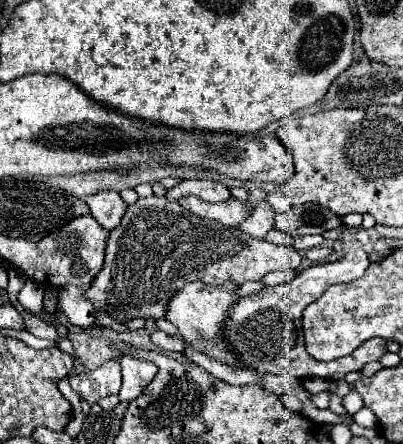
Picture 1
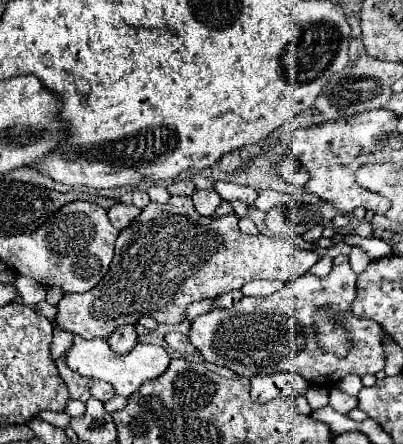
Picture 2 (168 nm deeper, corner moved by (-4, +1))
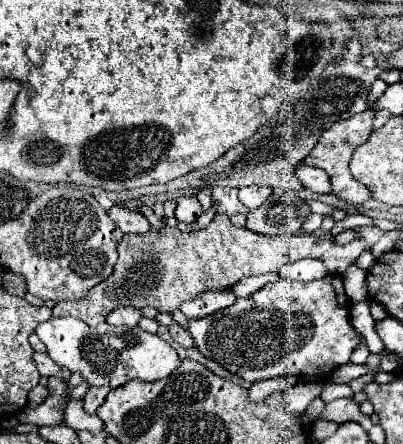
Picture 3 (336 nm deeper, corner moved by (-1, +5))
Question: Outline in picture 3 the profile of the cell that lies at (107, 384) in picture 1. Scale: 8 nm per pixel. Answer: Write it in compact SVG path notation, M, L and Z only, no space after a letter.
M117 307L113 309L113 313L109 313L107 323L109 325L127 325L127 327L135 327L139 323L139 319L143 317L143 311L137 307Z

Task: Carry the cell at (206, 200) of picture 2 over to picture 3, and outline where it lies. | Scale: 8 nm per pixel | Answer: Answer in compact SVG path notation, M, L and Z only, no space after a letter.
M181 197L177 201L177 209L175 209L177 221L193 223L199 215L201 215L201 205L199 205L197 197Z

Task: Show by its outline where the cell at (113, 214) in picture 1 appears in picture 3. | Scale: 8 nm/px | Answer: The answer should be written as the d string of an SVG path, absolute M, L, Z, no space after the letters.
M111 207L109 209L109 217L119 225L119 229L123 233L143 235L143 233L149 233L149 229L151 229L151 225L143 217L143 213L131 211L131 209L125 209L125 207Z

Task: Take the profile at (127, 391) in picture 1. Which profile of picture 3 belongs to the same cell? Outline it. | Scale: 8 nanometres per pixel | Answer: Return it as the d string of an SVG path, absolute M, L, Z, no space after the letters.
M51 317L49 321L39 323L35 327L35 333L47 345L49 357L61 369L67 369L71 373L81 373L81 377L91 387L109 385L111 389L115 389L131 379L157 381L169 377L181 363L177 351L167 341L139 327L109 325L109 323L89 327L75 317L65 317L65 319Z

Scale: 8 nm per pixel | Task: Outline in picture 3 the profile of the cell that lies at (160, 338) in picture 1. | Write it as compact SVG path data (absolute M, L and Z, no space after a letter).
M171 325L169 327L169 333L171 333L171 337L179 343L179 345L183 345L183 347L193 347L195 343L193 343L193 337L191 337L191 333L187 331L187 329L183 329L183 327L179 327L179 325Z

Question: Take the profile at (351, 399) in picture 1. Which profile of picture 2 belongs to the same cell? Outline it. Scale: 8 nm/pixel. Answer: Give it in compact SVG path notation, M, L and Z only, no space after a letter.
M332 389L332 391L330 391L330 407L336 409L338 413L342 413L342 415L348 415L352 409L358 407L358 399L346 395L346 393L340 391L340 389Z

